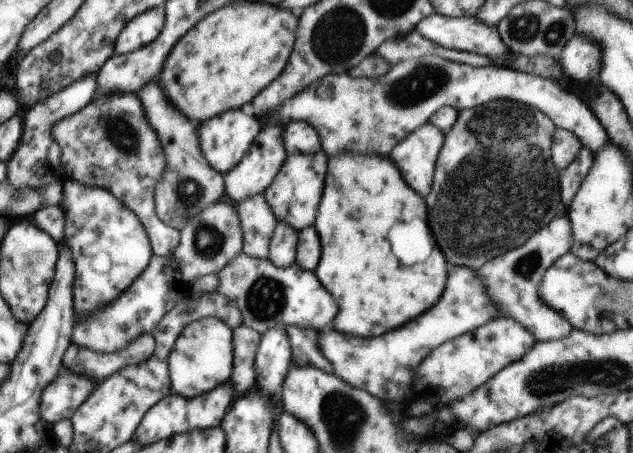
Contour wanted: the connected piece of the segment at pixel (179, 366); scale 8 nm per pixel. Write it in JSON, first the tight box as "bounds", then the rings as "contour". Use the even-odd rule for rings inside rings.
{"bounds":[168,317,233,399],"contour":[[[206,317],[185,328],[176,339],[168,355],[171,392],[193,399],[212,391],[214,387],[229,384],[233,371],[232,330],[220,319]]]}

